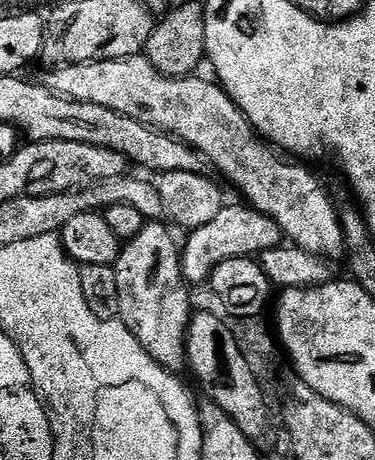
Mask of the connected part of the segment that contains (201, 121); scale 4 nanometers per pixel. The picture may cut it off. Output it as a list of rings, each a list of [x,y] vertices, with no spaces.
[[[138,55],[136,57],[128,57],[127,59],[119,59],[118,61],[88,61],[87,63],[75,63],[74,65],[59,65],[48,70],[49,74],[43,77],[43,84],[47,86],[51,91],[55,91],[59,95],[63,95],[67,99],[75,99],[76,101],[82,101],[83,103],[99,103],[99,107],[111,107],[111,111],[119,111],[119,115],[127,115],[131,119],[139,119],[139,123],[144,125],[150,125],[153,129],[159,129],[162,133],[169,134],[170,137],[177,138],[178,141],[187,142],[190,147],[197,149],[205,156],[206,162],[210,166],[215,165],[219,172],[242,193],[244,200],[248,202],[252,208],[259,210],[261,213],[265,213],[271,219],[275,219],[279,223],[282,234],[292,244],[299,246],[303,251],[311,251],[311,255],[316,257],[324,257],[326,261],[330,263],[337,263],[337,260],[344,258],[347,253],[347,246],[345,243],[345,231],[341,226],[341,214],[338,206],[333,206],[333,201],[329,198],[329,193],[325,190],[325,185],[307,169],[306,164],[291,160],[286,156],[283,156],[274,146],[262,136],[260,136],[256,129],[254,129],[251,122],[247,119],[247,115],[238,107],[232,99],[230,99],[228,93],[221,88],[220,84],[216,80],[210,79],[210,81],[204,81],[201,75],[190,75],[187,77],[168,77],[163,75],[152,63],[149,62],[149,58],[144,55]]]

